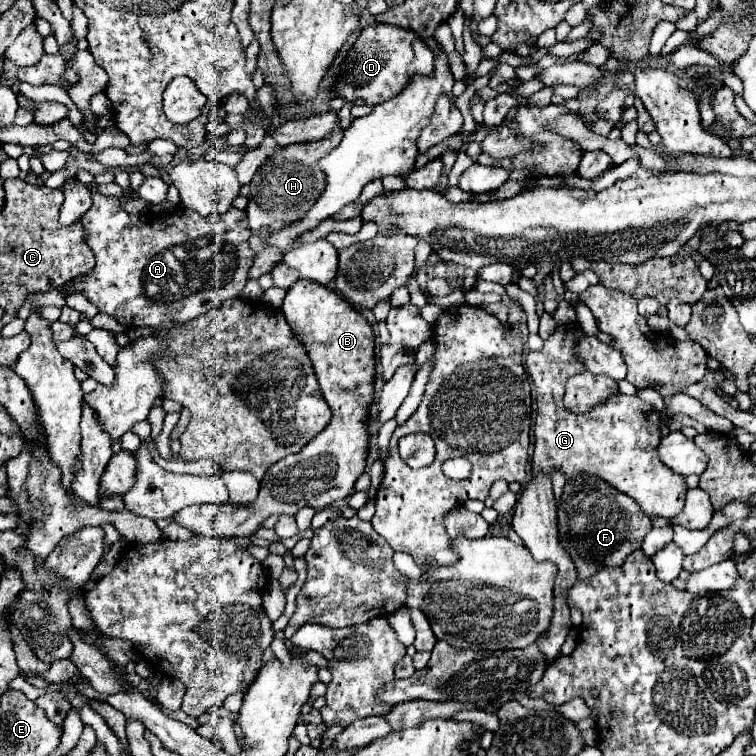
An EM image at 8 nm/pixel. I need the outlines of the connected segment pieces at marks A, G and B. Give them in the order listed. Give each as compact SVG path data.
M90 185L90 195L94 203L82 217L82 225L86 229L86 243L90 245L90 249L96 249L92 251L96 257L96 265L86 279L90 279L90 301L98 305L102 313L112 315L128 329L144 325L170 329L174 323L192 321L204 311L220 307L226 299L240 297L254 261L254 251L248 245L252 231L246 225L244 211L232 207L222 215L214 213L210 217L200 217L190 209L178 209L162 217L148 213L128 215L116 197L102 195L96 185Z
M560 325L542 351L526 353L526 371L536 387L536 425L534 425L534 463L532 473L552 473L558 467L566 477L578 473L598 475L618 491L630 495L648 517L676 517L682 511L688 491L686 479L672 469L666 469L658 457L660 415L642 403L638 397L614 395L590 413L574 415L564 403L564 385L568 377L582 373L582 363L576 359L576 325Z
M302 279L288 289L282 311L312 359L322 397L332 407L332 421L306 445L306 449L298 455L284 457L266 471L262 481L266 483L266 489L260 489L257 499L250 505L190 505L180 509L172 519L196 535L222 535L228 539L248 537L274 513L296 515L302 507L322 509L346 499L364 473L370 447L368 411L374 401L376 377L374 331L370 323L336 291L322 287L316 281Z

